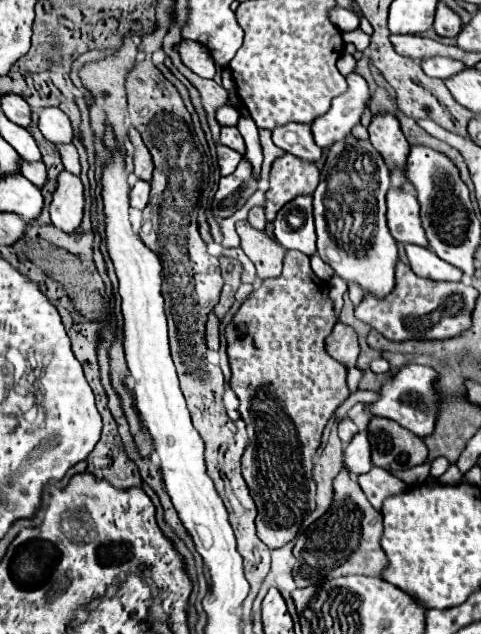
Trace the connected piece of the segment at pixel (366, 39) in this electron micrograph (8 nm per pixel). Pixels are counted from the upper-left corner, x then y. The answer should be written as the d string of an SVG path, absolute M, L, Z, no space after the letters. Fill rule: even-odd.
M356 28L356 30L352 30L352 32L342 32L342 40L354 44L360 52L364 52L364 50L368 48L368 44L370 44L370 36L364 34L360 28Z

